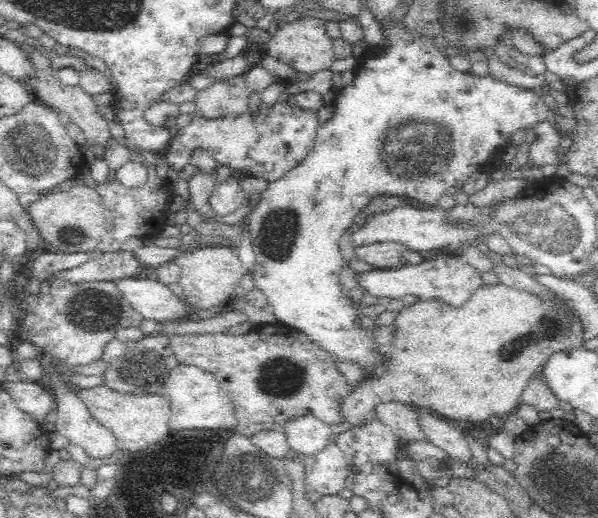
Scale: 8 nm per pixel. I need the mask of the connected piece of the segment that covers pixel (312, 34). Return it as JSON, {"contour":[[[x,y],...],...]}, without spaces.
{"contour":[[[292,16],[283,25],[272,30],[270,39],[263,44],[263,53],[285,62],[288,66],[305,73],[315,73],[326,70],[335,60],[333,40],[326,33],[326,21],[314,16],[292,19]]]}

